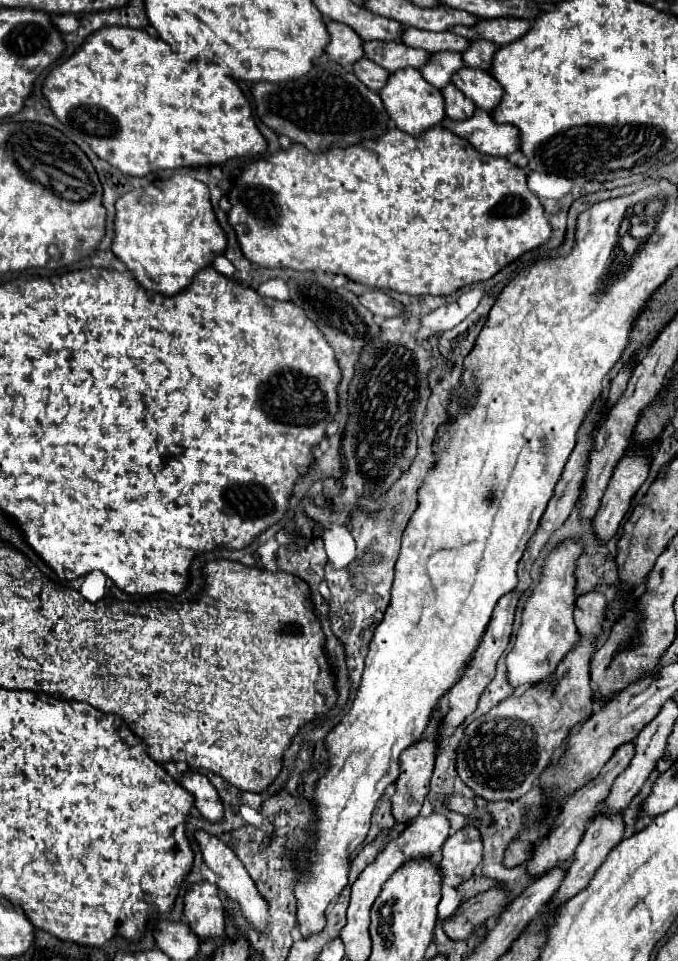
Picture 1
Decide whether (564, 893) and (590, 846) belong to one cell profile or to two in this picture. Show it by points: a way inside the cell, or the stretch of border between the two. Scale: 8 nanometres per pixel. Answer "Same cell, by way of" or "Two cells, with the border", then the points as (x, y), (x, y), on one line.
Same cell, by way of (571, 881)

